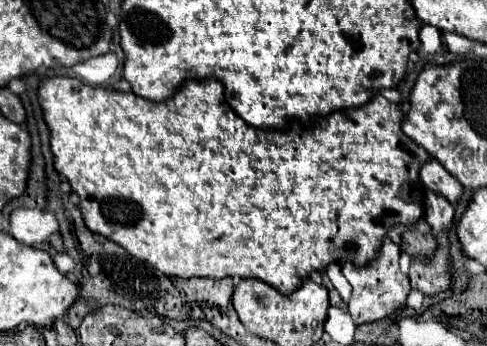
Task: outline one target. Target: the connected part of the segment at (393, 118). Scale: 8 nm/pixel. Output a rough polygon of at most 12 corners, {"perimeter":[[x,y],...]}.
{"perimeter":[[44,79],[88,229],[282,295],[372,263],[432,155],[374,95],[264,131]]}

